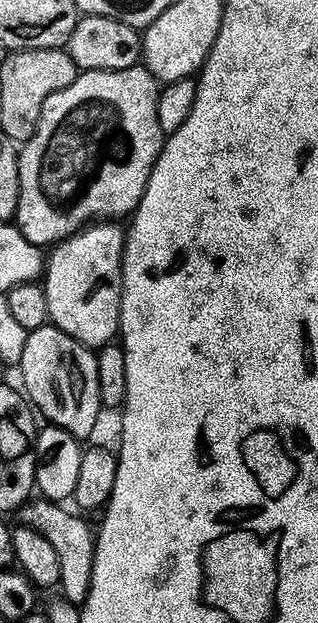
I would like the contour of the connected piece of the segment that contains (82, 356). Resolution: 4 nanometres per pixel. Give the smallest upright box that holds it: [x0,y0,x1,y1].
[18,323,102,439]

